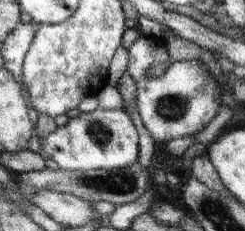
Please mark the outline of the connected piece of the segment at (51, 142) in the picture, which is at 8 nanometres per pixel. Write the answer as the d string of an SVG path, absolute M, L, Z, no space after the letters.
M96 108L80 112L50 135L39 137L42 155L56 161L65 170L116 169L133 165L138 159L138 131L123 109Z

